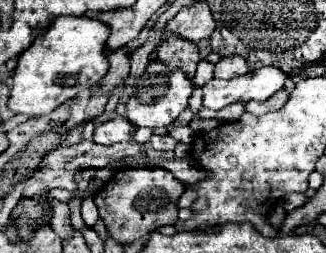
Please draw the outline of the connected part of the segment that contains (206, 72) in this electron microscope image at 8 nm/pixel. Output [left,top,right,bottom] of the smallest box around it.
[193,61,213,87]

